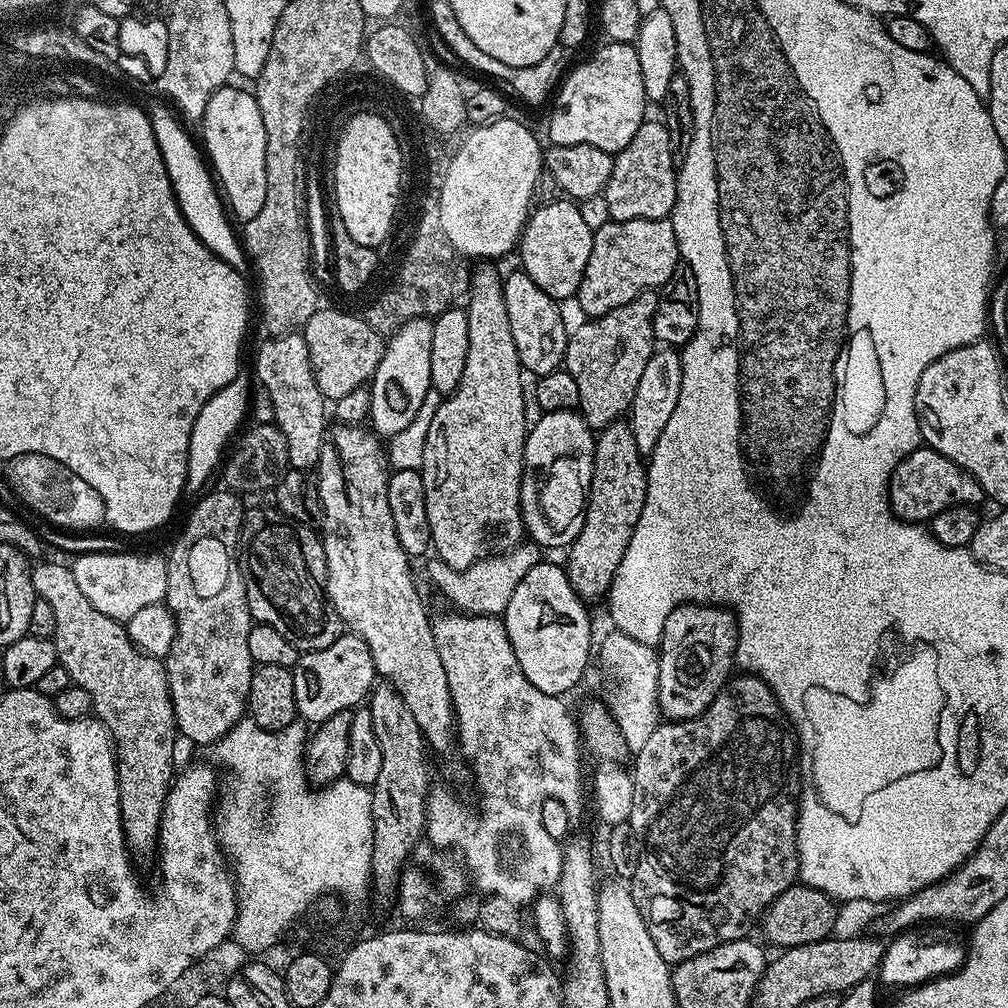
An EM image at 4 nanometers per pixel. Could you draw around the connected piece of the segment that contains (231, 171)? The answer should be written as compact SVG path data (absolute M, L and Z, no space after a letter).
M232 87L219 88L206 104L202 148L231 215L247 222L266 202L266 126L262 126L262 110L255 95L249 89Z

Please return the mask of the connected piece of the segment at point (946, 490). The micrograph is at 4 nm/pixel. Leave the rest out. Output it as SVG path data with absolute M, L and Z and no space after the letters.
M921 446L892 471L888 480L888 502L893 512L901 520L909 522L931 522L934 514L952 508L956 504L975 505L975 500L983 501L984 491L970 473L963 472L957 464L950 462L933 448Z

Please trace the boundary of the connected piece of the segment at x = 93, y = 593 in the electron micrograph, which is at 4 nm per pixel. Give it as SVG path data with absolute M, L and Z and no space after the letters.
M136 552L79 553L71 561L74 582L86 594L90 606L106 614L106 618L126 622L146 606L161 603L168 595L168 561L161 556L139 556Z

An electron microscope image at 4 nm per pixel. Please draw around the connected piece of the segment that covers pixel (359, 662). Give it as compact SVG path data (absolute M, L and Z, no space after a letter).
M355 634L340 636L334 642L330 642L326 650L303 653L292 668L292 677L294 678L294 698L299 719L312 726L334 718L334 714L347 712L363 705L378 680L374 658L370 658L370 650L366 642L362 642L362 638Z

